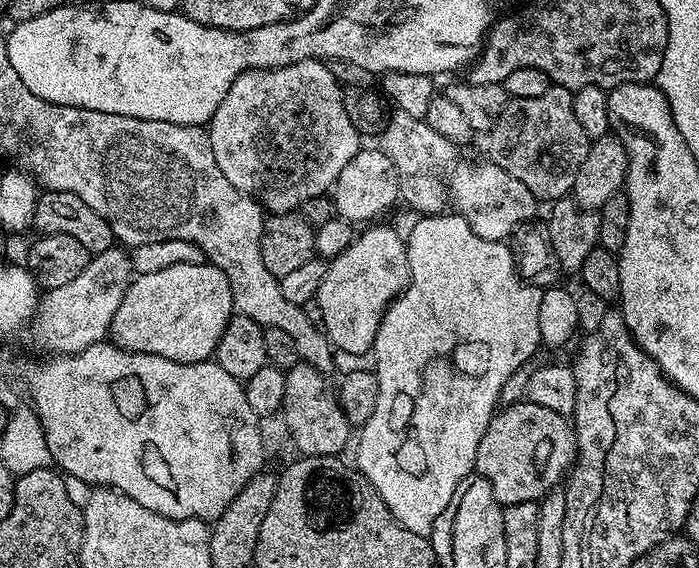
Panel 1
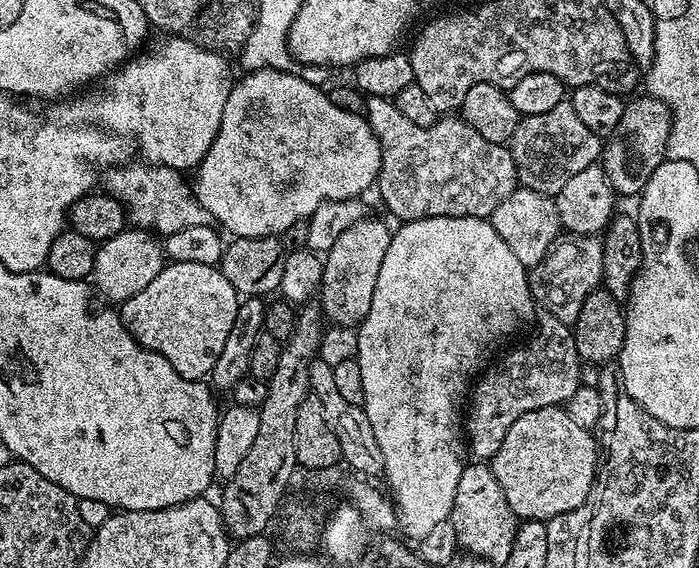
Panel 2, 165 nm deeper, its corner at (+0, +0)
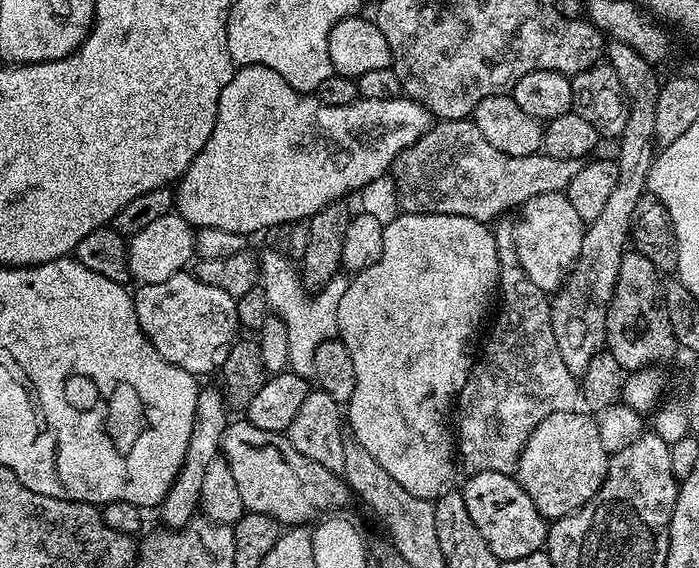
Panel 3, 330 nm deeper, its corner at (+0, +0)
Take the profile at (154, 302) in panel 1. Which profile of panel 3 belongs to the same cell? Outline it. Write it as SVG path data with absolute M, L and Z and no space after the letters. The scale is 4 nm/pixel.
M185 270L166 278L166 282L142 284L135 289L136 313L138 326L142 326L142 334L174 366L186 370L190 375L203 378L207 372L215 373L226 362L226 354L230 354L237 339L238 323L236 319L237 297L226 294L226 290L218 290L218 286L206 286L191 271Z

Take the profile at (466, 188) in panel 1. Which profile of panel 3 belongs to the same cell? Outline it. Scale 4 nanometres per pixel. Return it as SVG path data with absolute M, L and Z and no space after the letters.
M564 192L538 194L519 209L520 221L515 221L516 249L522 270L538 290L552 294L564 283L572 264L582 250L586 221L578 218Z

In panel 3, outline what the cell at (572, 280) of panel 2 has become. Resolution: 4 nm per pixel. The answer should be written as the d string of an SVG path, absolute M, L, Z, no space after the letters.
M612 40L606 48L606 63L618 74L618 82L622 82L624 99L628 105L628 117L622 134L618 137L620 153L614 156L618 166L618 182L614 182L614 194L606 202L606 207L598 218L594 218L584 230L582 238L582 250L558 291L551 297L552 306L552 329L554 330L554 342L558 342L558 354L562 354L562 362L566 362L566 370L577 378L583 376L590 366L590 362L605 347L606 316L611 304L611 296L614 294L614 286L618 282L618 266L622 264L626 249L630 244L632 234L632 222L636 218L638 209L641 207L640 199L646 196L648 187L648 172L652 169L654 159L654 118L658 110L658 94L660 93L661 77L656 77L657 69L638 54L626 42Z

